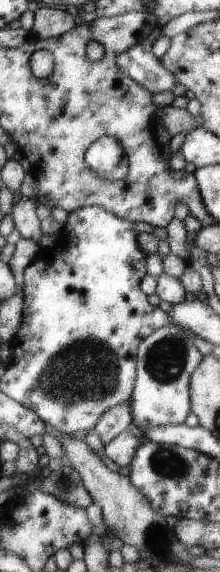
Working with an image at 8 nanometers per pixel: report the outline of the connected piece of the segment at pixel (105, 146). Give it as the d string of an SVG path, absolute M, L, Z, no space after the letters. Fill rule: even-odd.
M103 136L87 150L86 162L99 176L113 181L126 178L130 159L119 138Z

